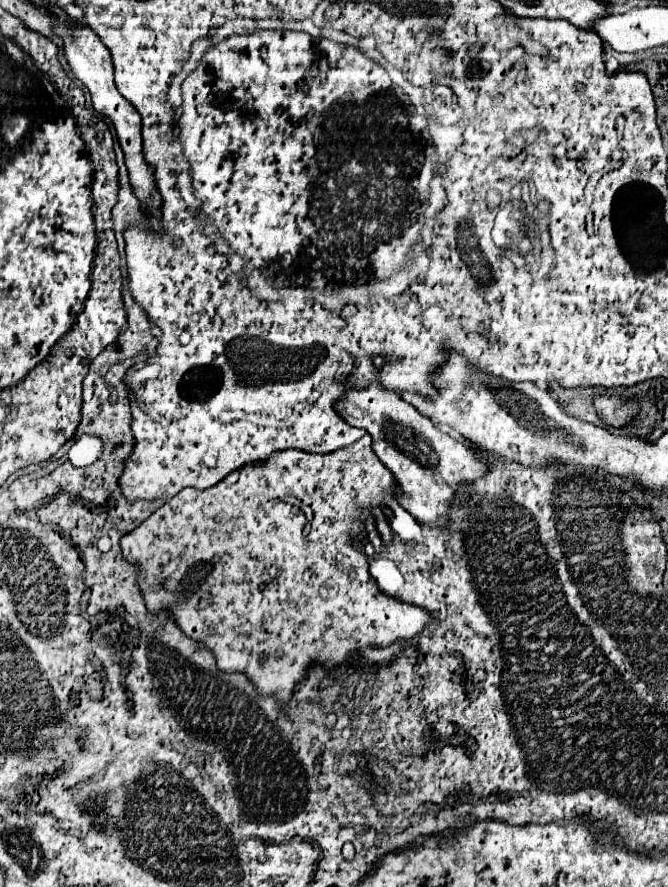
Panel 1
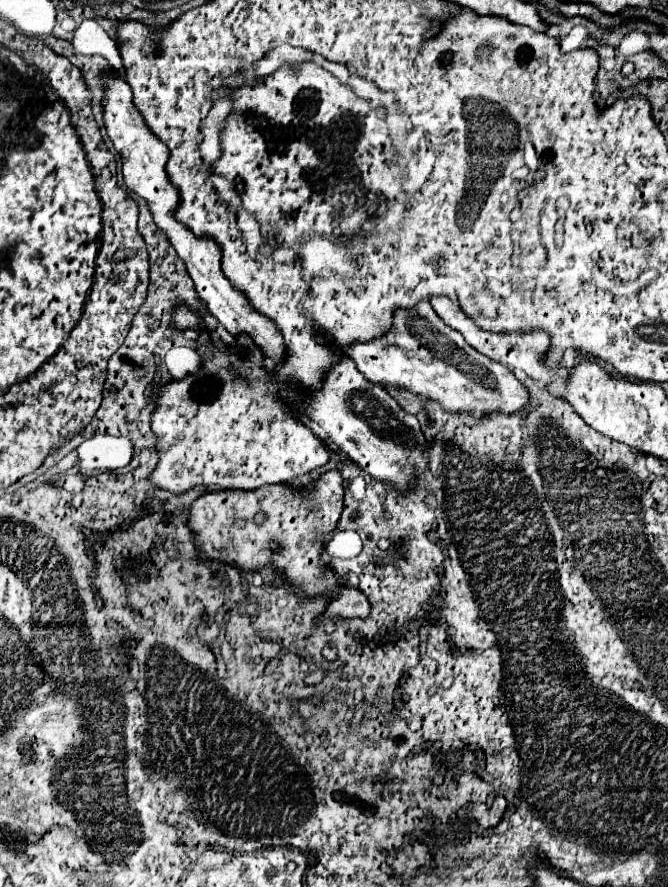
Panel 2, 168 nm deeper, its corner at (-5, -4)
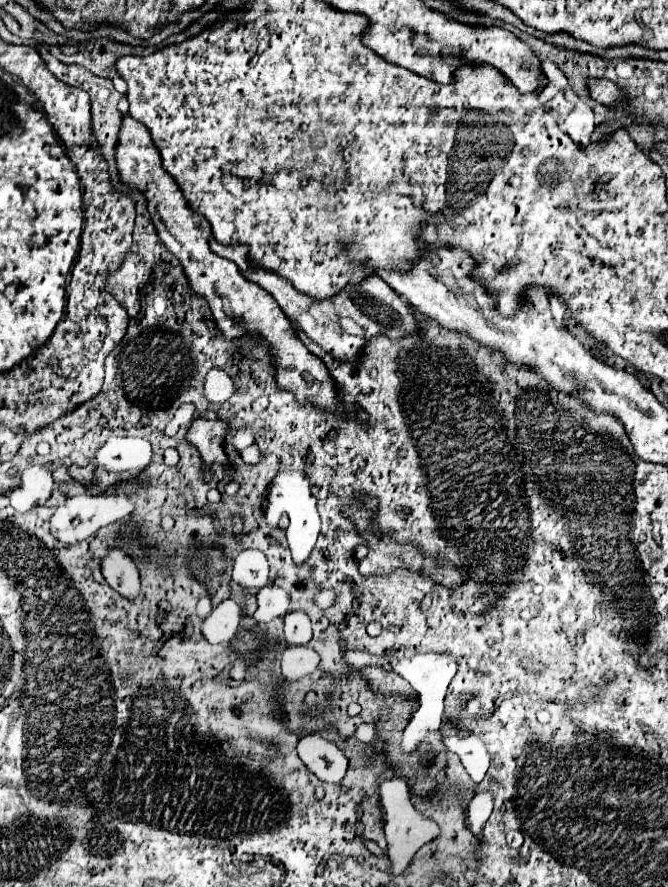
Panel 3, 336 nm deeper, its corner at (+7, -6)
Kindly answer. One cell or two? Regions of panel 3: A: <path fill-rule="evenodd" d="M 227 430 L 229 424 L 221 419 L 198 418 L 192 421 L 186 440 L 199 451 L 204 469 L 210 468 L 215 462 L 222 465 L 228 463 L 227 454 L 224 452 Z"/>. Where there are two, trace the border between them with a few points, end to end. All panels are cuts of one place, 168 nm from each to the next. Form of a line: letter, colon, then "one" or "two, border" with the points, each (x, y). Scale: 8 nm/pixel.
A: one

